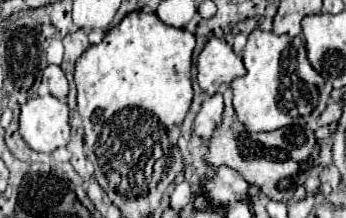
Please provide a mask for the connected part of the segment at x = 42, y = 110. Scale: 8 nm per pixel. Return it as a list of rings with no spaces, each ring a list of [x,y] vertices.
[[[37,96],[23,104],[21,136],[35,152],[53,152],[69,142],[69,108],[67,98]]]

